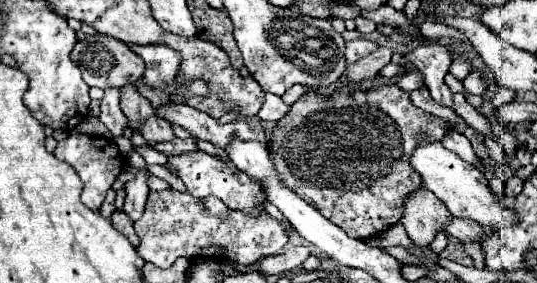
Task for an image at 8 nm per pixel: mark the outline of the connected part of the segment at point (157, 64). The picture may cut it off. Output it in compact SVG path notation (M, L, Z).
M130 44L130 50L136 52L142 60L146 69L142 82L150 86L152 90L162 90L168 92L170 102L174 104L186 104L186 98L190 96L206 96L210 94L210 86L202 82L200 78L196 80L186 80L186 84L180 84L180 54L172 50L170 46L162 44L150 44L150 46L138 46Z

